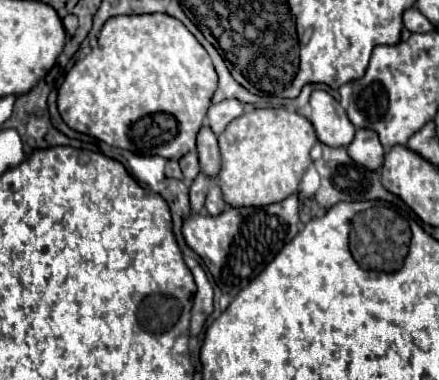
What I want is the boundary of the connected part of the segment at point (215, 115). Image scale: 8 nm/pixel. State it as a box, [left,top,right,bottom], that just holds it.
[207,100,245,136]

